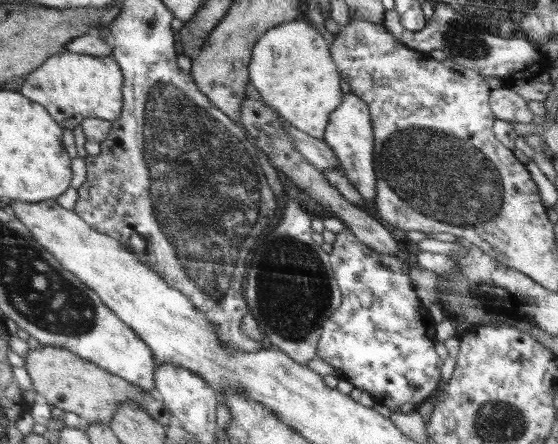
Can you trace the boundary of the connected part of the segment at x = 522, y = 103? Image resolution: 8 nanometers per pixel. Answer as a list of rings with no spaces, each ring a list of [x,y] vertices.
[[[502,86],[492,90],[490,100],[498,119],[526,123],[536,118],[528,102],[512,88]]]

